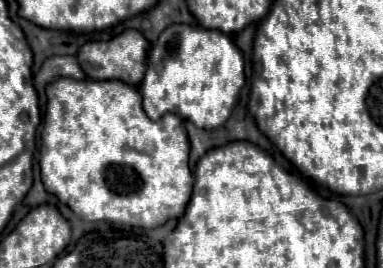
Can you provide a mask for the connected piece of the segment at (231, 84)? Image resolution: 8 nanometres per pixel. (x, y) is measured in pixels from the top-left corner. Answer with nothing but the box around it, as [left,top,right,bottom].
[139,24,243,130]

